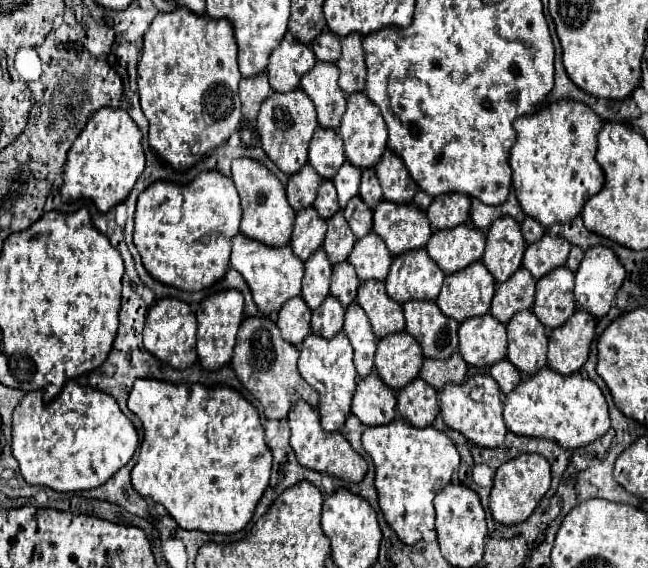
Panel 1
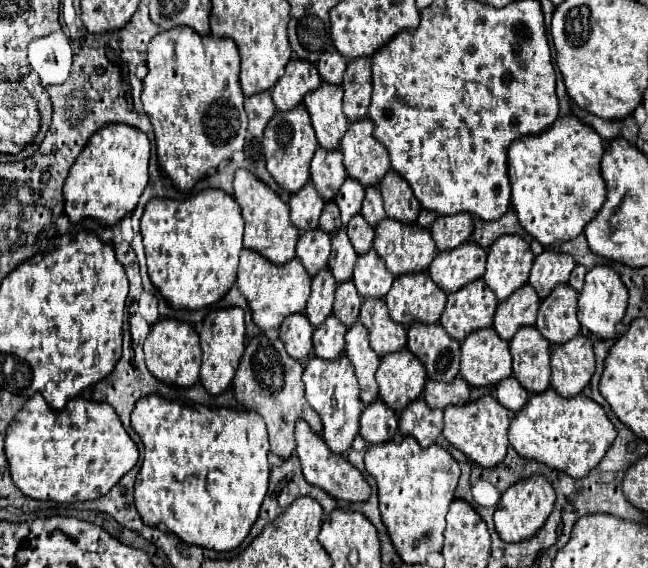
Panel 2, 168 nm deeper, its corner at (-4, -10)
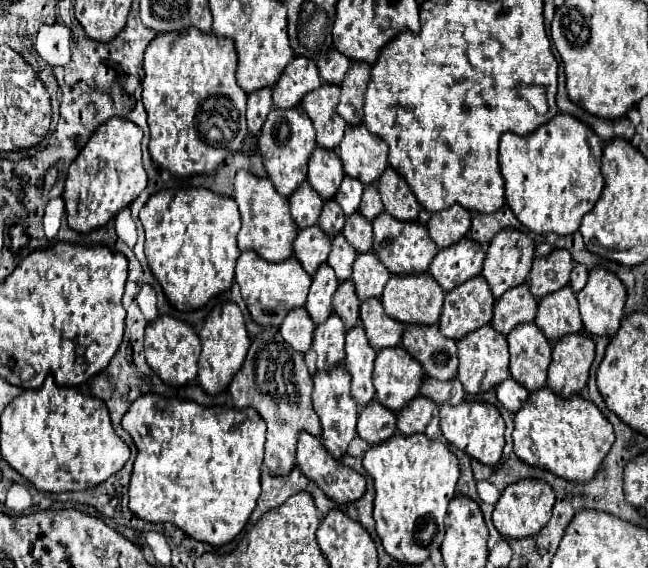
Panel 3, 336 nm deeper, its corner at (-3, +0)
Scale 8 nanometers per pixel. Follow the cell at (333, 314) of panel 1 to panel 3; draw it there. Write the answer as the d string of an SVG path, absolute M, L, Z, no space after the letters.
M331 313L329 319L313 333L313 351L317 353L317 371L331 371L345 359L345 327Z

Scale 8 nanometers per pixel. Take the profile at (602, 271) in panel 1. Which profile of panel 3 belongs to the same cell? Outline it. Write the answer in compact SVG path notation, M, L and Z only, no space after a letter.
M603 267L589 271L587 285L577 293L585 331L591 335L613 337L619 329L625 307L625 285L615 273Z

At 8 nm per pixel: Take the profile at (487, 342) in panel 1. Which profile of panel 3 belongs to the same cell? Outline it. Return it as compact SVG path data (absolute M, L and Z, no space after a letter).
M485 325L485 327L465 335L461 341L457 341L457 347L459 347L459 375L457 375L457 379L461 381L465 393L477 395L477 393L489 391L509 377L507 339L501 333L497 333L491 325Z

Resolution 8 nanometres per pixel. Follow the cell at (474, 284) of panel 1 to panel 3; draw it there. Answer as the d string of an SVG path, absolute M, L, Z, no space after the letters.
M473 277L445 295L439 329L445 337L459 341L467 333L487 325L493 317L495 297L485 277Z

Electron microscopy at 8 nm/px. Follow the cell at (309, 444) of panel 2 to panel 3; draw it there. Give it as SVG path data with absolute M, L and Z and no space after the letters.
M307 431L299 433L299 441L297 441L297 465L299 465L299 469L301 469L301 473L305 477L309 477L319 489L323 489L323 493L329 499L333 499L339 505L347 505L347 503L359 501L363 497L363 493L365 493L365 479L357 471L353 471L351 467L347 467L341 461L333 459L331 453L323 447L321 439L309 435Z

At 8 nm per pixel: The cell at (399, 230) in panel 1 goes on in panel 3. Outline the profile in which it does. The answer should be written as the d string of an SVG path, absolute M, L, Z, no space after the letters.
M381 213L373 221L373 253L383 261L383 265L393 275L417 275L425 273L437 255L437 245L431 241L429 231L419 221L397 221L395 217L389 217L389 213Z

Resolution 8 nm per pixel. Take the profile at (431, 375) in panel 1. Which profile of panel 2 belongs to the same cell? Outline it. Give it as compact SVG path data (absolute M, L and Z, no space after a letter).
M460 375L452 383L428 379L422 397L430 407L436 409L444 409L446 405L464 405L470 397L470 385Z

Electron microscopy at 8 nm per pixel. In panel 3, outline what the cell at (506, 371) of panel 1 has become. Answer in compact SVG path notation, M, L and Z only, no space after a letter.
M511 377L497 385L497 399L509 413L517 413L525 405L527 397L529 397L529 391L517 381L513 381Z

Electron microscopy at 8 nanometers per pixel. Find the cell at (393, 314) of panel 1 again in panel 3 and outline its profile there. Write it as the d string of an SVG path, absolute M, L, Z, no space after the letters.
M369 299L361 303L361 323L369 339L369 345L375 351L381 351L385 347L397 347L401 343L403 323L391 319L383 311L379 299Z

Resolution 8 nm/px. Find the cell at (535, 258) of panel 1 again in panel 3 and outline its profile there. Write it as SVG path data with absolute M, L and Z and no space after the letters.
M553 249L547 257L537 257L529 273L529 289L541 299L565 285L569 285L569 273L573 269L573 259L565 249Z

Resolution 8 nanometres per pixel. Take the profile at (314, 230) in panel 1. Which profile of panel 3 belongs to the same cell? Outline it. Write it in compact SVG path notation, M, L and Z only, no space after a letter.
M319 225L301 229L297 233L295 257L309 275L313 275L319 269L319 265L327 261L329 251L331 251L331 239L321 231Z

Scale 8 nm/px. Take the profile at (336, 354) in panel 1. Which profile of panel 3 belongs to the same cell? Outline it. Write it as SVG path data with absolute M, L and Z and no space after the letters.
M337 365L337 369L331 369L329 373L315 373L313 375L313 383L315 383L313 407L315 407L315 411L317 411L319 419L321 419L323 445L333 457L341 459L345 455L345 451L347 451L349 441L357 435L357 431L355 431L355 425L357 425L357 403L351 397L349 373L347 373L345 365Z

